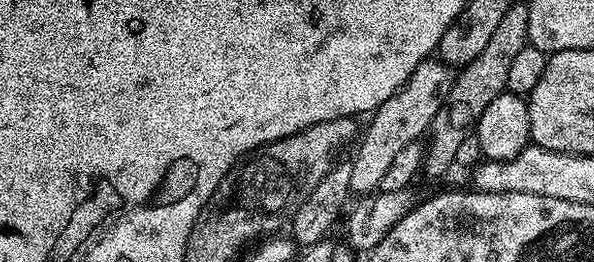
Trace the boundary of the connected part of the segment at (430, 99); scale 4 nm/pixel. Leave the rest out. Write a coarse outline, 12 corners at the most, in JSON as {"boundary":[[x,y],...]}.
{"boundary":[[423,60],[372,112],[350,192],[372,194],[428,132],[455,75]]}

